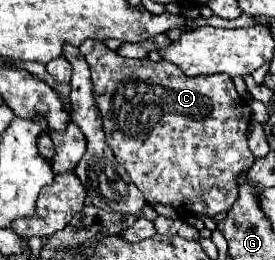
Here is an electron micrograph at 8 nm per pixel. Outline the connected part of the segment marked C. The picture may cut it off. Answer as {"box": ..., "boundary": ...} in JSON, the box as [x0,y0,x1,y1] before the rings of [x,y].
{"box":[80,40,256,216],"boundary":[[[86,40],[80,46],[80,52],[90,64],[94,98],[102,116],[106,144],[112,148],[116,160],[126,168],[144,198],[152,206],[168,204],[206,216],[230,210],[238,198],[238,176],[248,172],[256,160],[248,148],[250,106],[238,96],[232,78],[228,74],[186,78],[186,74],[182,74],[182,70],[172,62],[122,58],[104,42]]]}

